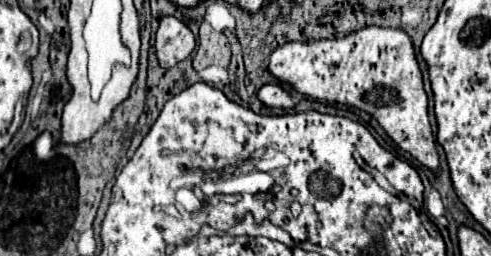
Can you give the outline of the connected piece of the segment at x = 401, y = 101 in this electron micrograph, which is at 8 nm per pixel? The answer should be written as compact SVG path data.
M364 28L354 34L348 34L344 38L336 40L316 40L308 44L300 42L288 42L280 48L276 48L270 56L270 72L282 82L290 82L294 90L300 94L306 94L310 98L326 100L326 102L336 102L336 104L346 104L360 108L374 116L378 124L384 128L384 132L412 158L416 158L420 164L424 164L430 172L438 174L438 150L436 142L432 136L432 126L428 118L428 98L424 92L422 84L422 70L416 60L416 52L412 48L410 36L396 28Z

